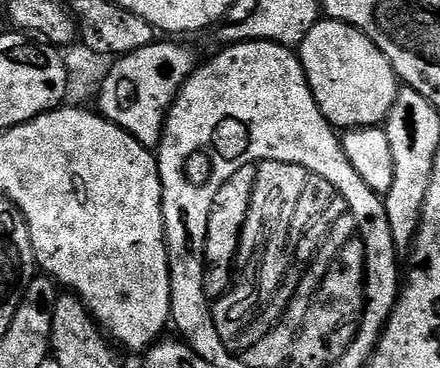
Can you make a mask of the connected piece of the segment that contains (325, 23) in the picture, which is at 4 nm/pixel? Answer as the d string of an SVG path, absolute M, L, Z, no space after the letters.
M321 19L309 31L302 45L298 46L297 56L303 63L307 85L313 91L317 107L336 130L370 129L386 122L399 94L401 82L396 77L395 68L389 63L389 59L385 59L385 55L362 31L340 21Z

